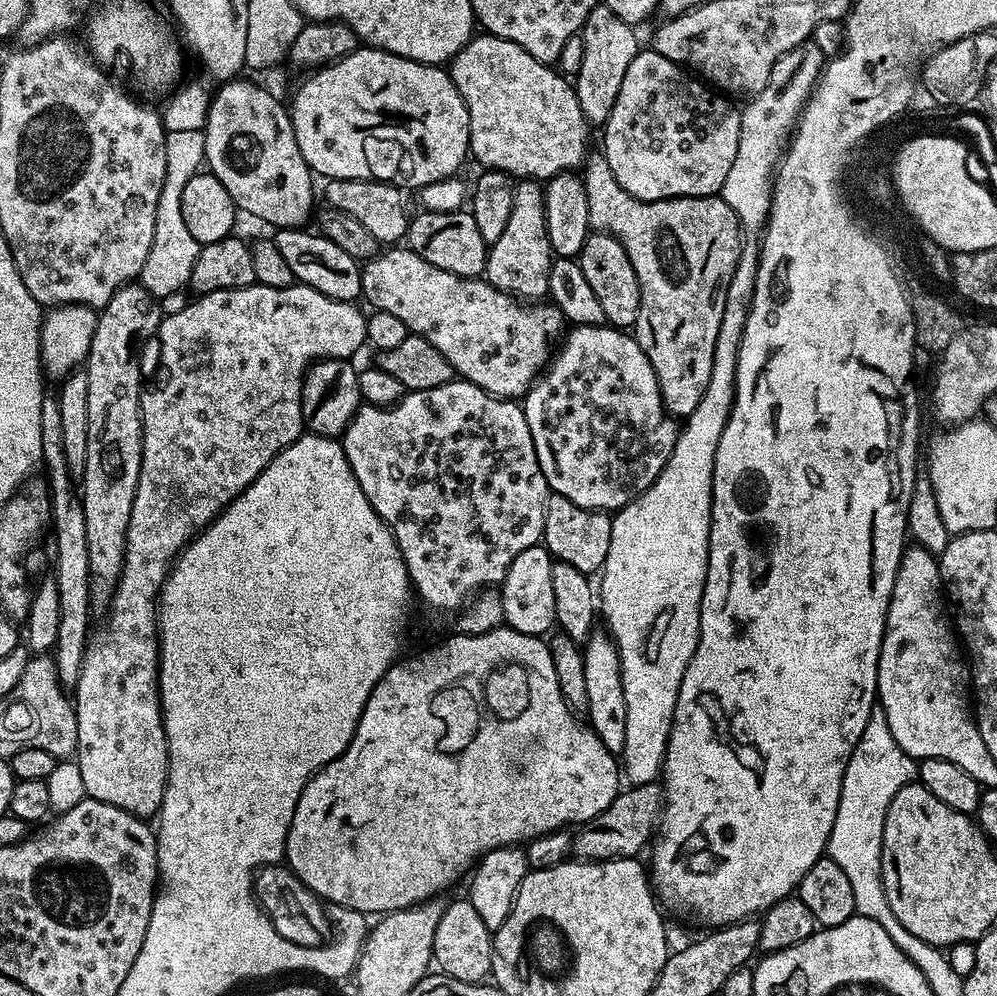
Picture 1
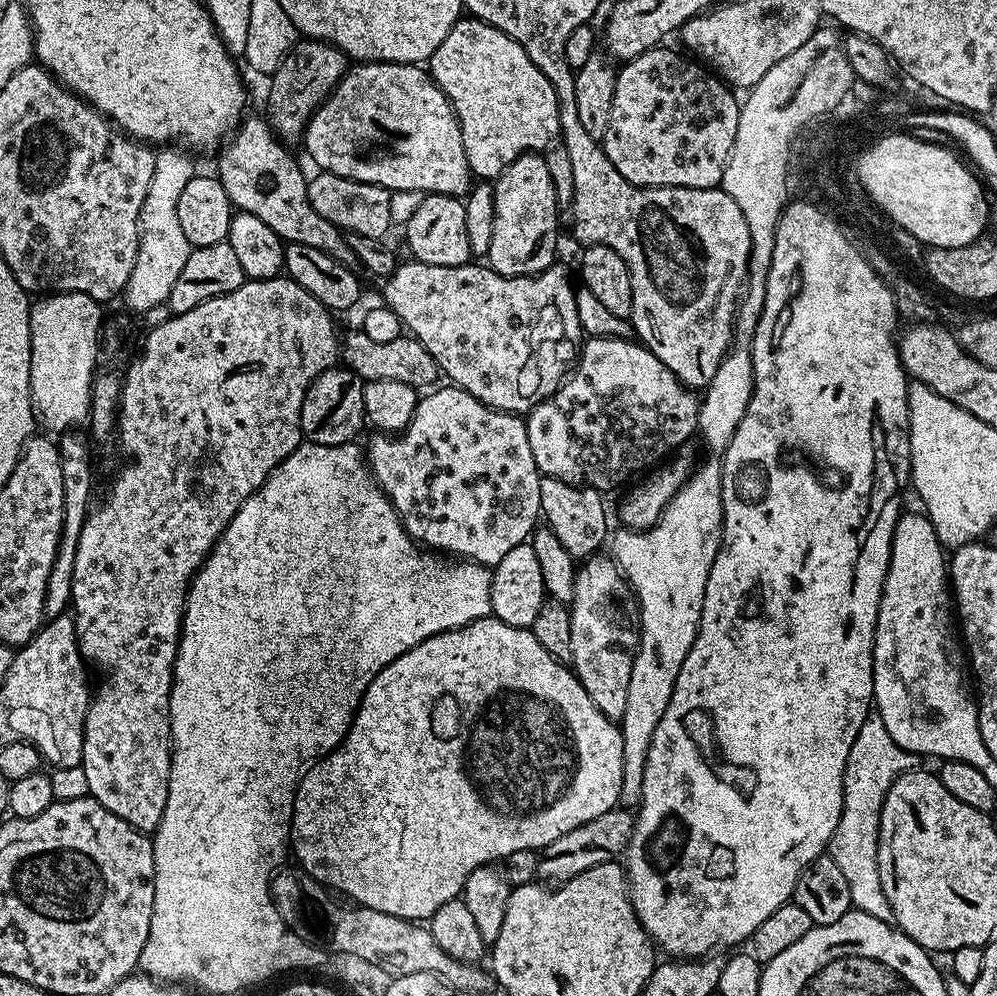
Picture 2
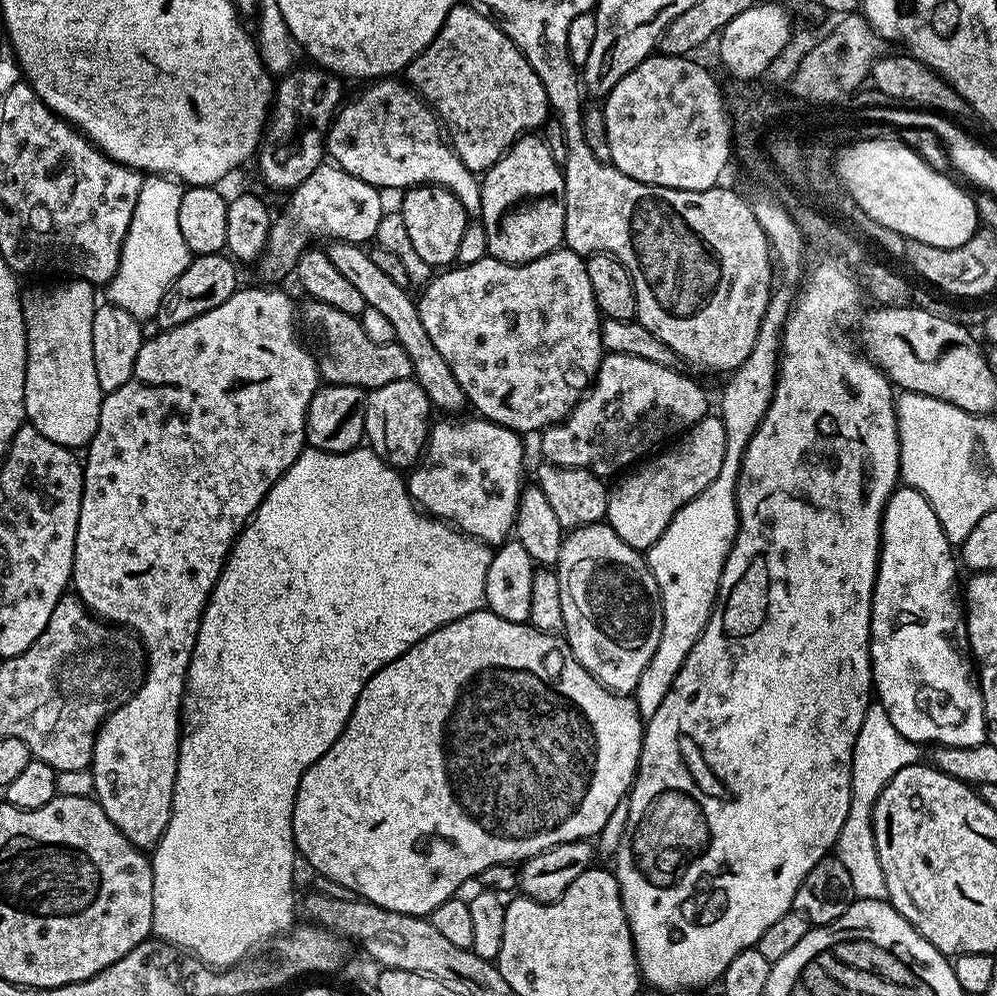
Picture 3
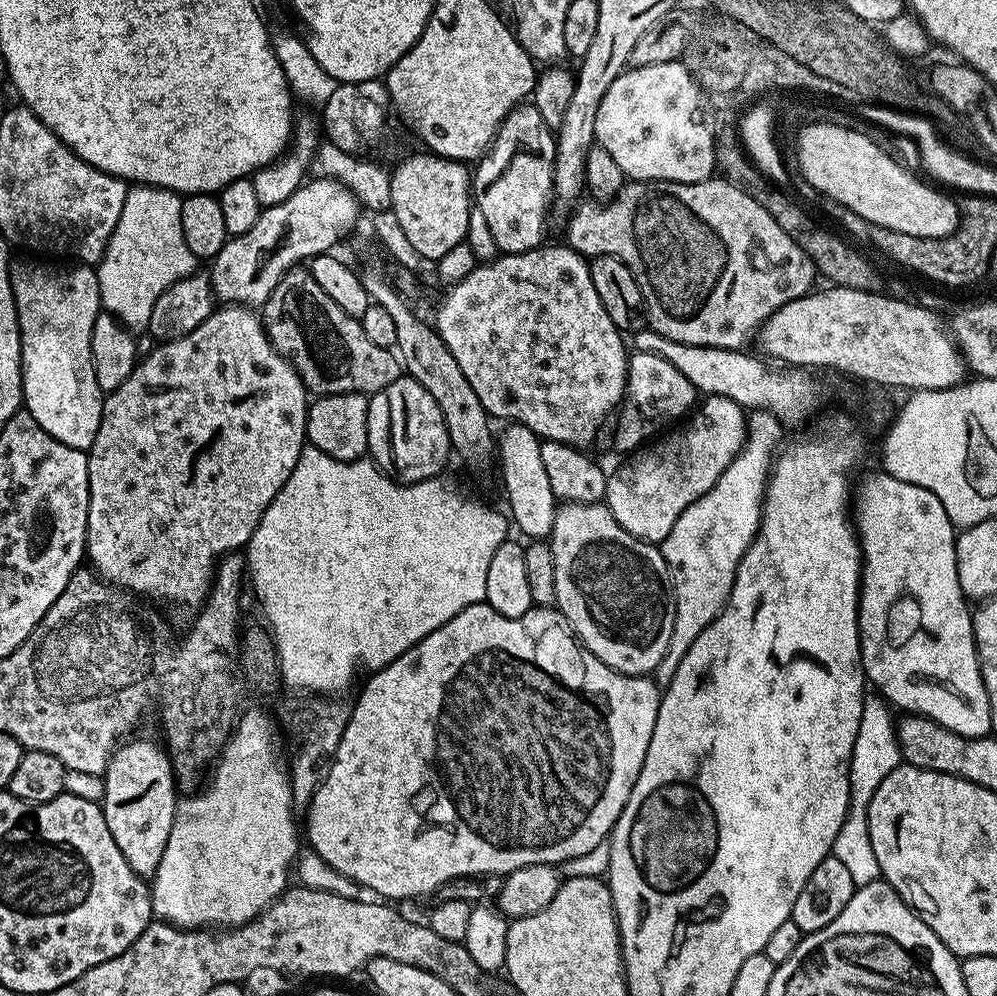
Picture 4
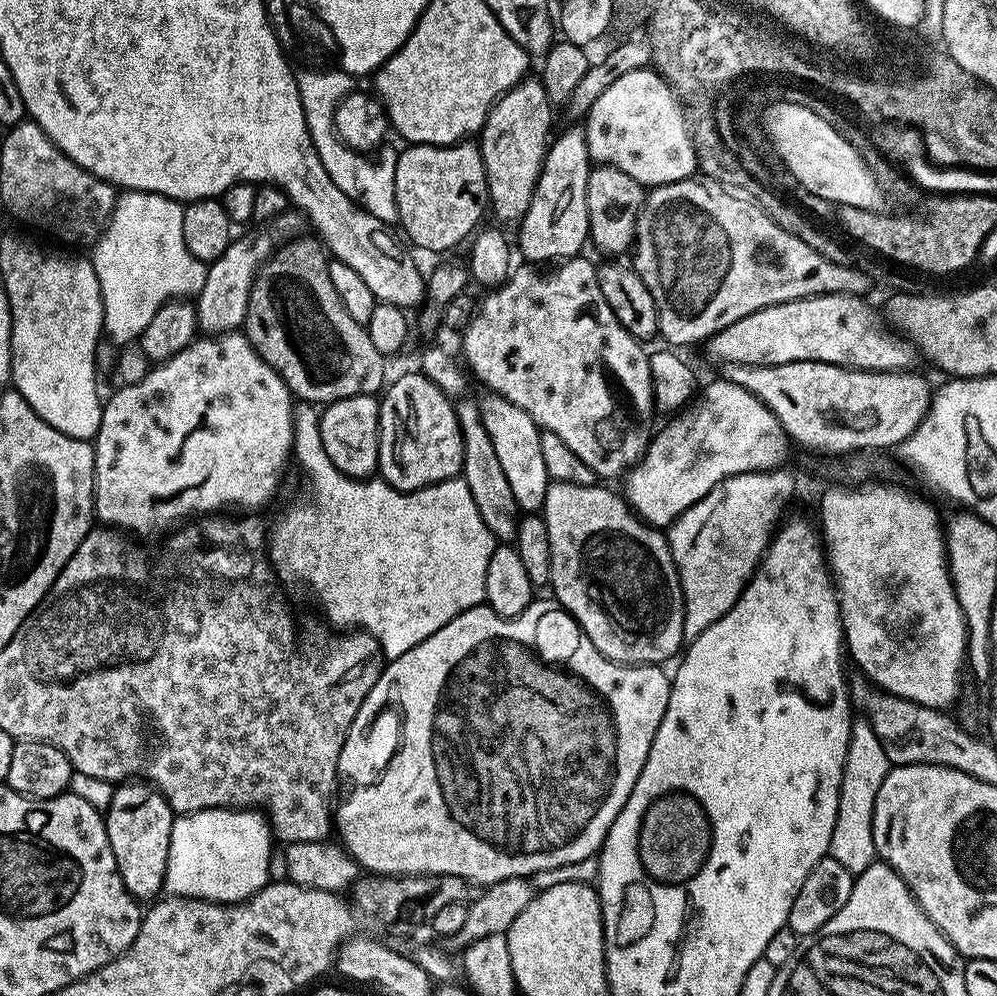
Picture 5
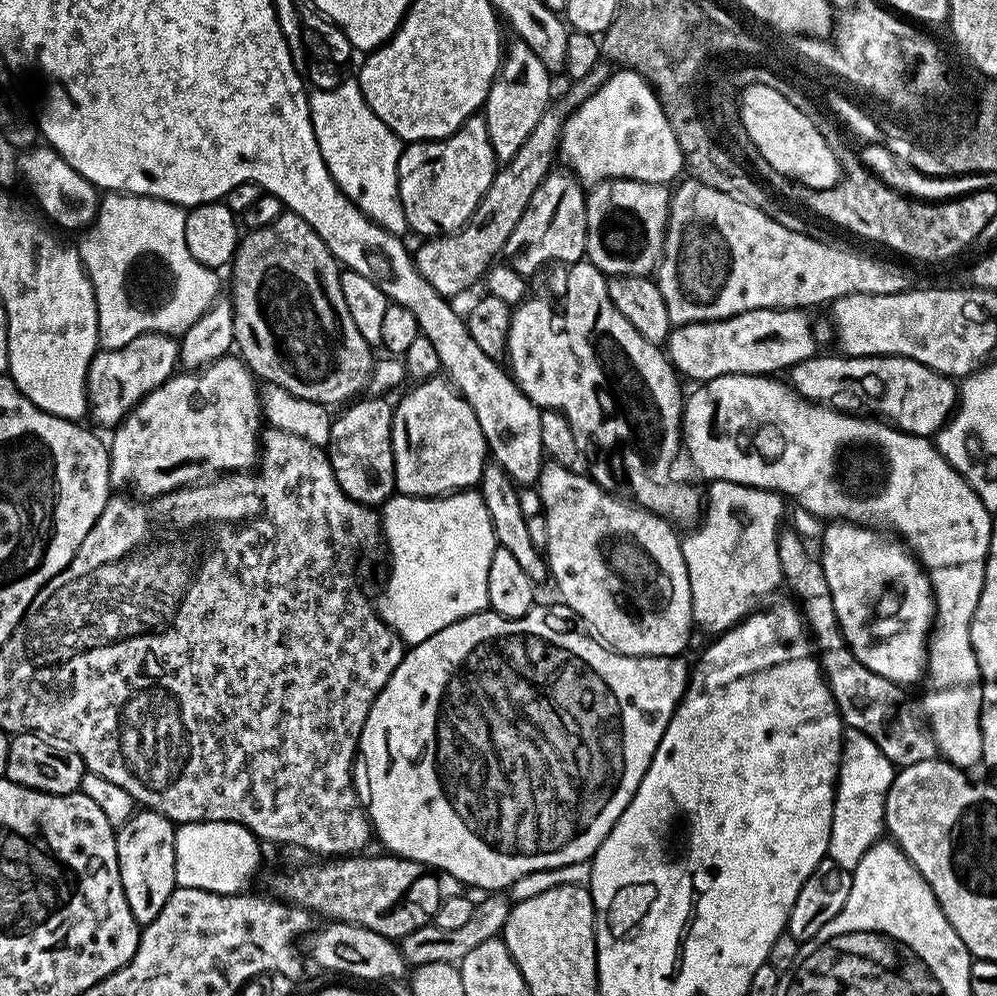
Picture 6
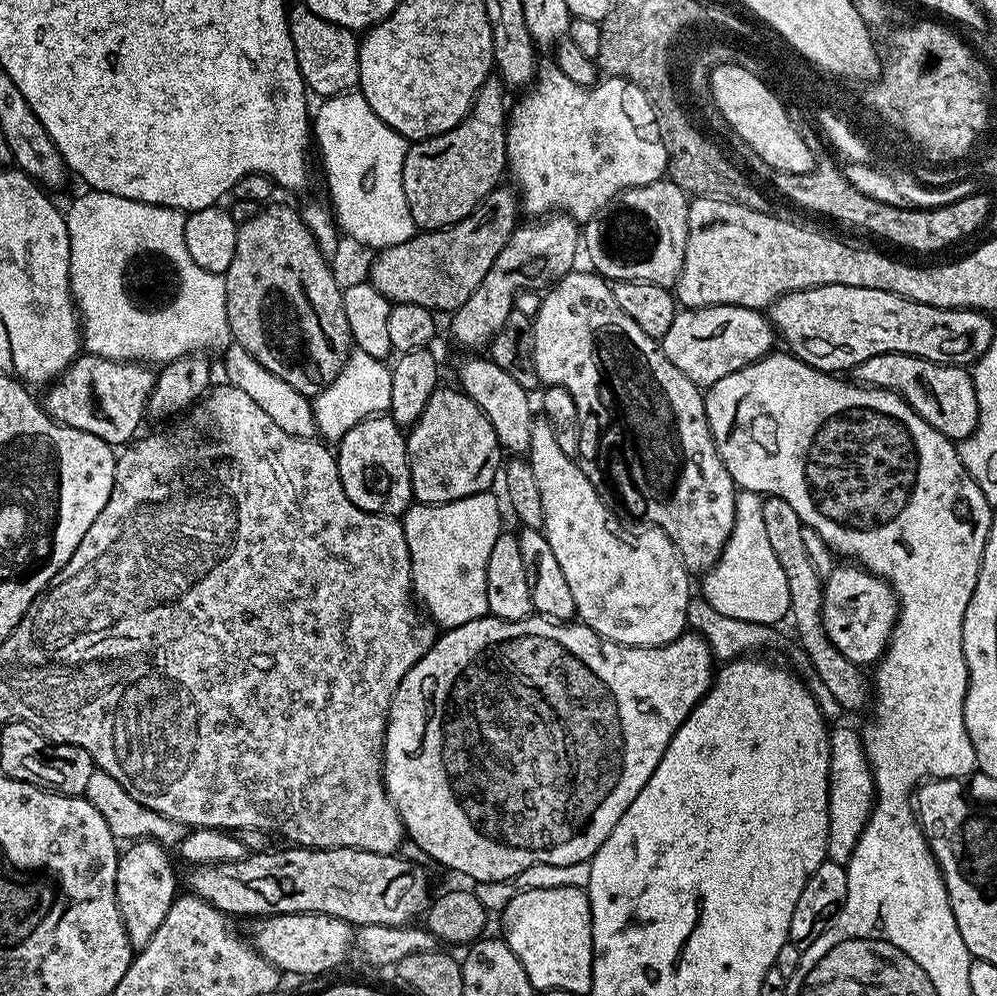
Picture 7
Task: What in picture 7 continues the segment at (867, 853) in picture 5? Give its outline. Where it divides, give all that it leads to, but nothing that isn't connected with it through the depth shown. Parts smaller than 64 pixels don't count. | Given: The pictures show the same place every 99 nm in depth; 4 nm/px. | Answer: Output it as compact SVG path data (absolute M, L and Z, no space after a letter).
M833 727L828 734L830 770L828 771L828 859L847 865L854 846L866 826L876 802L876 787L872 766L864 753L864 742L859 731Z

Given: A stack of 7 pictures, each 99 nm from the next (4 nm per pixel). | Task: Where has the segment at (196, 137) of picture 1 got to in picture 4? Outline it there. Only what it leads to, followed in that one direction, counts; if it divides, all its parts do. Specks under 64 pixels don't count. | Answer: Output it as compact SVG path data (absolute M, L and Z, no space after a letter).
M151 186L129 187L126 206L122 206L122 218L118 218L118 226L114 226L114 234L104 251L96 268L100 302L105 313L108 313L131 330L140 334L150 322L150 313L154 310L154 302L162 298L162 294L174 282L191 276L198 268L198 257L186 246L186 238L182 234L181 197L168 188Z

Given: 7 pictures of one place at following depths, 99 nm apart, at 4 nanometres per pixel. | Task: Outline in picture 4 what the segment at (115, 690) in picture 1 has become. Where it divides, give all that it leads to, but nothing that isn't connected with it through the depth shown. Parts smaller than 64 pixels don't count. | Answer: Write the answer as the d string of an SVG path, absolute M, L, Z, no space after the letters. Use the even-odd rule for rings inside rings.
M220 306L213 311L210 318L206 318L206 322L202 322L202 326L198 326L198 330L190 330L190 334L186 334L177 340L166 340L155 345L156 349L149 354L148 357L141 359L137 363L133 372L117 389L107 393L104 396L104 409L101 412L101 425L98 426L97 436L94 438L92 447L87 450L88 453L88 489L90 490L90 498L88 499L88 543L86 545L86 560L91 567L98 567L100 571L112 580L119 580L120 583L128 584L128 587L139 588L143 593L150 592L162 598L170 598L171 601L182 600L185 603L193 604L196 608L200 608L204 601L208 599L208 593L214 584L214 577L218 562L221 558L235 553L237 550L243 549L248 543L248 539L254 534L254 530L258 526L258 522L262 518L262 514L266 510L266 506L270 506L270 502L274 502L274 498L278 494L278 490L282 490L282 486L286 486L286 478L290 478L290 474L294 474L298 458L302 454L302 450L306 447L306 422L308 421L308 405L310 403L310 393L305 388L302 378L298 378L298 374L293 370L292 363L286 358L282 358L282 354L278 354L278 350L274 350L274 346L268 340L268 334L264 331L264 321L259 315L256 316L251 307L248 306ZM125 739L110 758L108 769L103 774L102 807L106 826L110 826L110 834L114 834L118 850L122 850L122 858L130 862L130 870L151 878L156 875L158 862L162 862L162 854L166 854L166 842L170 842L178 785L172 771L172 757L159 743L132 739Z

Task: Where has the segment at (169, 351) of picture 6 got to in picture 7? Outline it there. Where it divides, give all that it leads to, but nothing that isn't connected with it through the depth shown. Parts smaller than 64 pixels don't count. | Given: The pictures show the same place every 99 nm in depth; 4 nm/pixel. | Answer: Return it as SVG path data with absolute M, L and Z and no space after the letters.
M81 354L47 385L42 407L57 424L94 434L113 446L124 446L141 431L140 419L145 419L155 381L156 372L147 363L103 360L100 356Z

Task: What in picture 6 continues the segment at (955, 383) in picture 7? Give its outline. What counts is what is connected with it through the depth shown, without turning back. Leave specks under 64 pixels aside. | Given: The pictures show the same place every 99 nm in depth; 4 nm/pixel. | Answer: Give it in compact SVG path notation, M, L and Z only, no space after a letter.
M817 354L792 367L790 383L805 400L810 400L813 404L826 404L829 408L835 408L841 412L875 414L912 436L927 436L929 438L935 437L956 410L958 388L953 377L943 376L941 372L930 370L930 366L926 366L922 362L914 362L905 356L835 355Z

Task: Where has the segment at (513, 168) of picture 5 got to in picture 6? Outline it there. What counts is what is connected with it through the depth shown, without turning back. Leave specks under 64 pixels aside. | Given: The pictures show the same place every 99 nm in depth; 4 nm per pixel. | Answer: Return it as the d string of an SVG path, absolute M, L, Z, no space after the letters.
M519 38L507 41L506 51L500 61L500 73L490 86L490 94L482 109L497 161L514 158L514 154L522 150L522 142L530 138L530 130L538 126L538 118L542 118L549 104L553 103L552 80L553 73L548 72L546 66L542 66L538 54L534 54L534 50L526 46L526 42Z

